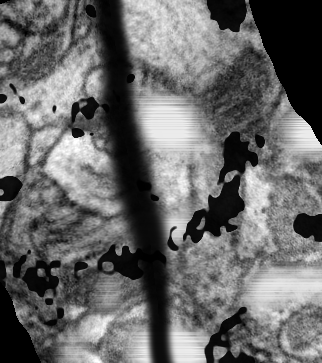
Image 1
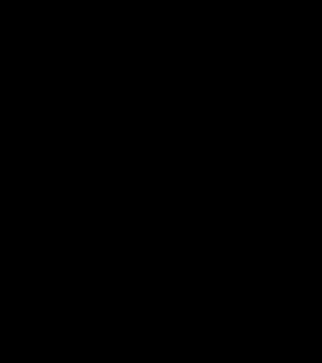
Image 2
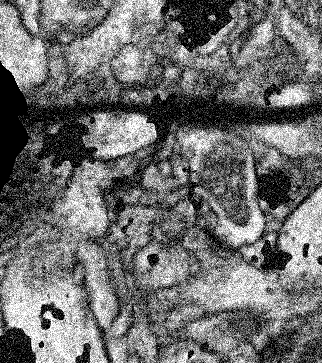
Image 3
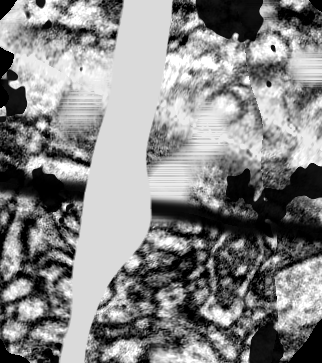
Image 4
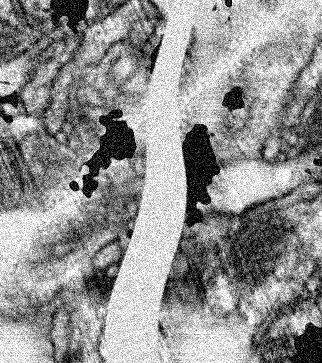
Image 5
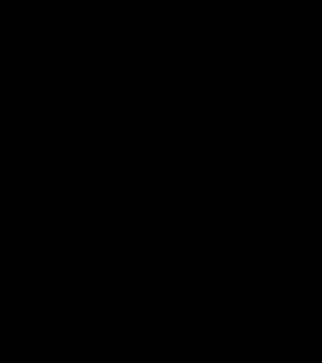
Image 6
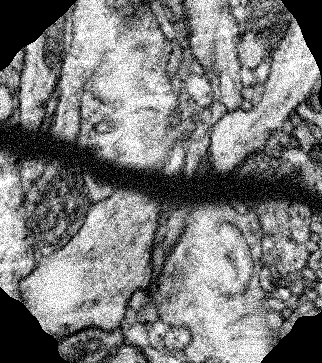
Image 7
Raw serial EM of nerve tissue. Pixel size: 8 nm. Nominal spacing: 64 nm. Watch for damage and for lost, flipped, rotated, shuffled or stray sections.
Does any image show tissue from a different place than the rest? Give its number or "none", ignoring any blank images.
none

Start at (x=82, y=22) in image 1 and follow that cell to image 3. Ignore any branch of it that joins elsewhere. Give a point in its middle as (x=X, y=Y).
(x=178, y=319)

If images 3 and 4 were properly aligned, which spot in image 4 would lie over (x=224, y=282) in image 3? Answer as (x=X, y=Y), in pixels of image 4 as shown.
(x=166, y=348)

